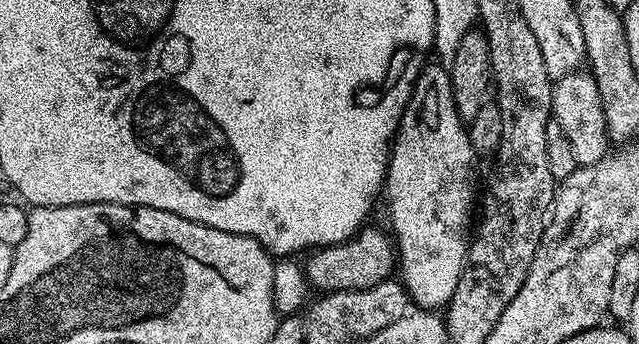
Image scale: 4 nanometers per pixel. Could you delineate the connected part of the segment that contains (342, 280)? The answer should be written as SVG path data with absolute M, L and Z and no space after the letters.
M363 228L355 237L334 246L317 247L304 262L311 287L322 294L335 294L337 290L363 290L387 281L396 270L396 246L385 229L373 229Z

